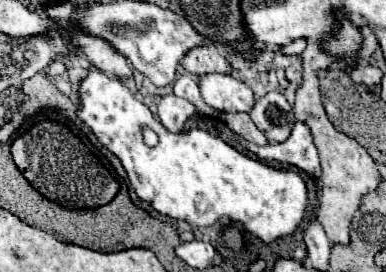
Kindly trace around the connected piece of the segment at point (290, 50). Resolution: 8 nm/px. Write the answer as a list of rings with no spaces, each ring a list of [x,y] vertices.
[[[300,38],[300,40],[294,40],[292,44],[286,44],[286,46],[276,48],[276,52],[278,54],[284,54],[284,56],[300,56],[304,52],[304,48],[306,48],[306,40]]]

